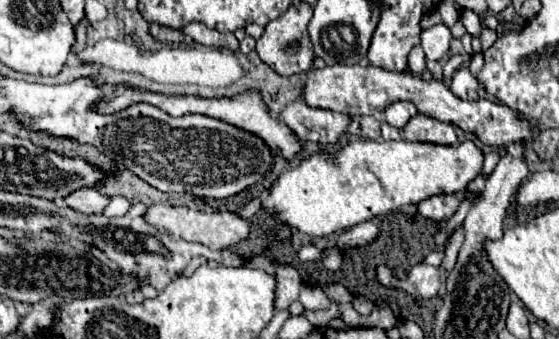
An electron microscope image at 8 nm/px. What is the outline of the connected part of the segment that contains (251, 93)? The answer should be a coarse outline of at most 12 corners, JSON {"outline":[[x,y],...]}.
{"outline":[[125,88],[95,112],[115,114],[135,102],[169,116],[203,114],[259,136],[293,160],[303,144],[271,116],[257,88],[201,98]]}

